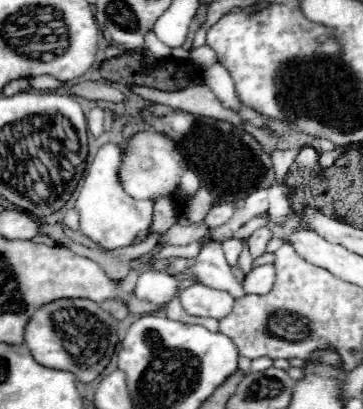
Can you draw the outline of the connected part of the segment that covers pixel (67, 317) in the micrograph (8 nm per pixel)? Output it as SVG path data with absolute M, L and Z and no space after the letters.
M53 300L37 308L25 326L25 346L31 350L33 358L47 368L69 370L81 382L91 382L103 372L103 368L109 364L115 344L115 320L93 300Z

